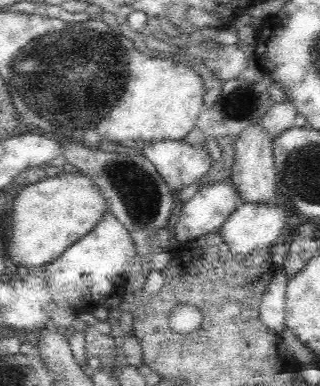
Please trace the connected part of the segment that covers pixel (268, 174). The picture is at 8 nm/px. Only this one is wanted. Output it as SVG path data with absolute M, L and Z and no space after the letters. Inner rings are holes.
M255 122L234 137L234 157L228 164L231 167L231 183L243 202L277 205L275 164L273 142L263 130L261 122Z

